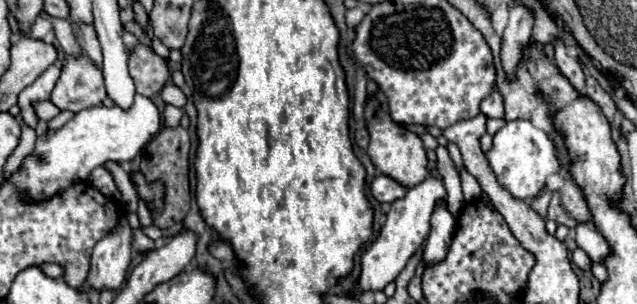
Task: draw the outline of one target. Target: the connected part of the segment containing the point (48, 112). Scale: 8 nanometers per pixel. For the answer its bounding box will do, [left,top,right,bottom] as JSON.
[34,101,60,121]

